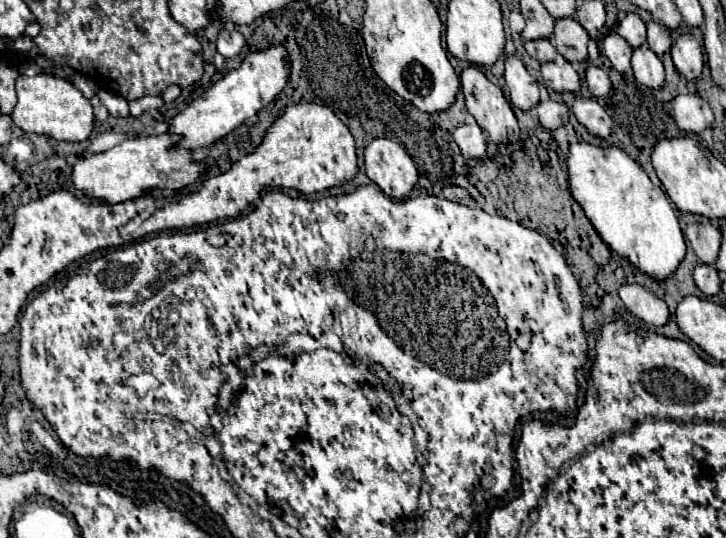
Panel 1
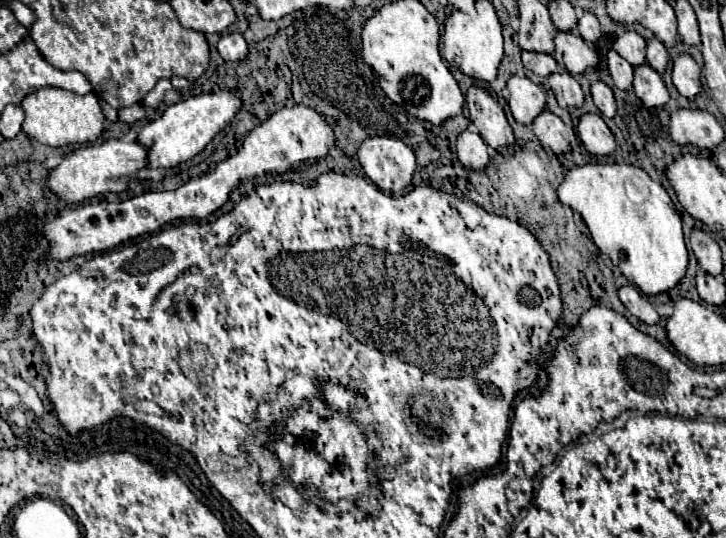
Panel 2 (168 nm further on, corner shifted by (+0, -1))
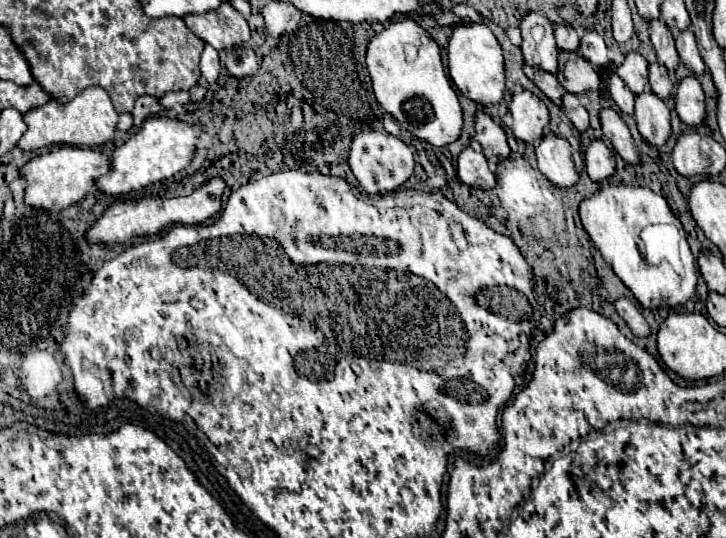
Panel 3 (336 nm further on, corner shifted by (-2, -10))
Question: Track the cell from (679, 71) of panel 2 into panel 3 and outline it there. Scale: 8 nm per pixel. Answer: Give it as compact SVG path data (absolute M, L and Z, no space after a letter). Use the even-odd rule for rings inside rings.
M695 76L683 78L675 94L675 112L687 126L703 126L705 120L705 94Z

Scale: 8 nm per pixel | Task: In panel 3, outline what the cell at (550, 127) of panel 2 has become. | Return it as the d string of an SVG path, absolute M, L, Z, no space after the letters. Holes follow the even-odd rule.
M547 132L535 148L539 172L557 188L569 188L579 182L579 174L573 164L573 150L565 138Z

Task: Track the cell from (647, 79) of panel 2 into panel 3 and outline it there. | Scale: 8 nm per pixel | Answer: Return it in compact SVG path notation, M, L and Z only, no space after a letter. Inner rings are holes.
M643 92L635 98L635 122L639 134L651 146L663 146L671 134L669 108L653 92Z

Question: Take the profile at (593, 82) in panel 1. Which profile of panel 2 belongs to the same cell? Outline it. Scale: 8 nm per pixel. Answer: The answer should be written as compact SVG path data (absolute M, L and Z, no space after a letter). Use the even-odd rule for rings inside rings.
M593 81L591 83L591 97L603 117L613 117L615 115L615 97L609 85L603 81Z

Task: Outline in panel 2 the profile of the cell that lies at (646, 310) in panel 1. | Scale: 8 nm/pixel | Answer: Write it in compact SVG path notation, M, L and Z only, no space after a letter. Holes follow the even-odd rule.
M625 285L619 289L619 299L621 303L627 307L627 311L631 311L639 321L647 323L647 325L655 325L659 323L659 315L653 309L653 305L647 301L645 295L641 295L633 285Z

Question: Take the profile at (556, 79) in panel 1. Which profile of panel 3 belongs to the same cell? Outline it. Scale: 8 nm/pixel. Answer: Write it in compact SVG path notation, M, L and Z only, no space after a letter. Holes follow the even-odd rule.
M565 94L563 96L563 112L579 132L585 132L589 128L589 114L579 104L579 98L575 94Z

